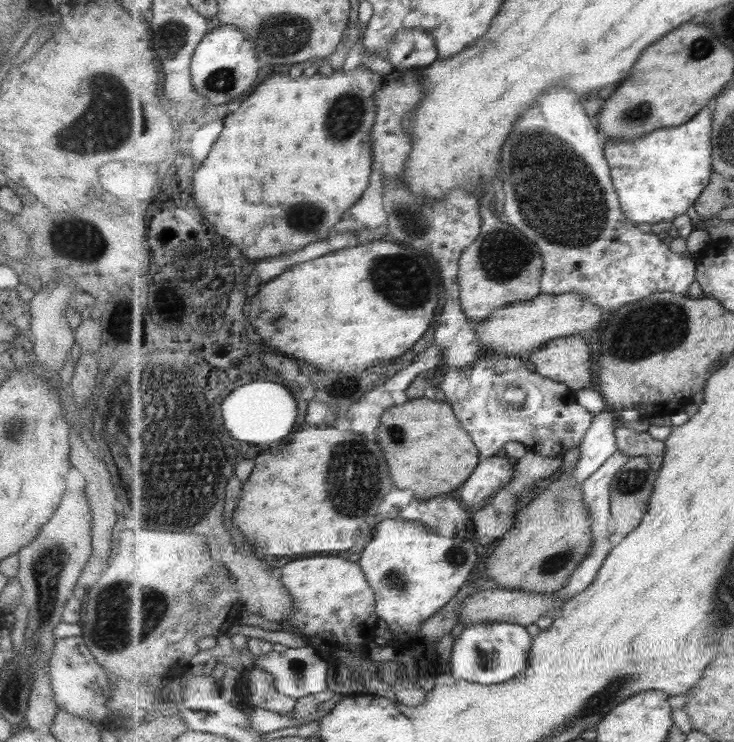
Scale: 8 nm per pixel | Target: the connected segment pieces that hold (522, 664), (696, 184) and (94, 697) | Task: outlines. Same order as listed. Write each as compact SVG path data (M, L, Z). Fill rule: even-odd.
M487 621L465 626L455 638L451 650L451 673L458 679L470 683L494 685L518 678L529 667L529 656L534 637L527 632L526 626L511 624L507 621Z
M705 107L693 120L685 124L660 128L645 136L622 140L609 139L605 152L609 161L614 185L622 202L623 212L635 224L657 224L657 222L674 221L678 216L687 214L709 186L714 174L714 111Z
M79 633L54 640L52 651L48 656L48 675L53 698L59 709L96 725L109 722L110 716L106 704L111 677L90 653Z

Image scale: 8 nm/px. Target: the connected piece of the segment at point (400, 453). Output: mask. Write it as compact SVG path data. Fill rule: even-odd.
M423 396L401 398L398 404L384 412L385 428L383 424L379 428L379 444L383 444L383 450L387 452L395 486L401 490L415 490L415 498L419 500L461 488L461 484L474 475L481 460L473 438L457 420L453 406L447 406L446 400Z

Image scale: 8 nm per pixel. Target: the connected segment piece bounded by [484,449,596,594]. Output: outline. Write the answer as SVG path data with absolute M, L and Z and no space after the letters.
M580 449L570 451L564 455L565 462L561 466L561 475L557 480L548 484L548 487L540 493L535 500L520 511L517 517L516 527L511 529L500 541L487 560L484 573L489 581L495 581L499 587L515 592L527 592L529 594L553 594L559 593L571 580L578 570L579 565L585 562L590 555L596 538L594 535L594 522L591 520L590 512L585 506L585 493L583 487L576 487L576 482L571 478L577 469L580 460Z

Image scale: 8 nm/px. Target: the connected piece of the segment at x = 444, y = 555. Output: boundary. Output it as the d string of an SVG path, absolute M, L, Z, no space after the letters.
M389 518L377 526L377 536L367 546L369 550L365 550L361 564L363 564L363 570L367 572L367 580L371 580L370 585L375 590L375 596L377 596L378 617L386 623L392 636L395 636L395 642L399 640L399 636L405 642L409 642L409 640L417 642L418 633L422 632L422 624L456 598L479 562L478 547L475 539L468 540L465 535L457 537L439 535L419 521L402 518L401 520L391 520Z

